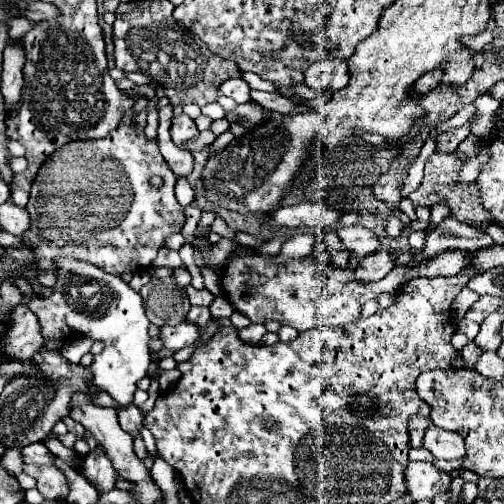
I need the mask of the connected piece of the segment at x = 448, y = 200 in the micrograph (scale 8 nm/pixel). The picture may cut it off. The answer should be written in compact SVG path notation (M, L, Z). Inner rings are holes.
M434 153L428 161L426 161L426 169L424 169L424 179L418 187L416 193L410 195L410 201L414 205L422 205L422 207L432 207L436 203L446 203L450 207L450 215L454 219L458 219L460 223L470 225L476 231L484 231L486 225L496 225L494 219L490 217L490 213L482 207L480 203L480 193L478 193L478 185L476 181L472 183L460 183L460 169L464 165L466 157L460 153Z

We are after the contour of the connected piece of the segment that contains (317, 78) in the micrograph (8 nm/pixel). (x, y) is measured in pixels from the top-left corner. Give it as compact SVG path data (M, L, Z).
M318 61L306 71L304 77L304 83L318 95L340 91L346 87L346 81L348 81L346 61Z

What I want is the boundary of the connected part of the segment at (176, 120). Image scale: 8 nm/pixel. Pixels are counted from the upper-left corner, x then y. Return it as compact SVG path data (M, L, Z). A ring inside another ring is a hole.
M182 113L182 115L172 117L172 129L170 129L170 133L172 133L172 141L174 141L180 149L184 149L184 143L186 143L190 137L194 137L194 135L198 133L198 129L196 129L194 119L190 119L186 113Z

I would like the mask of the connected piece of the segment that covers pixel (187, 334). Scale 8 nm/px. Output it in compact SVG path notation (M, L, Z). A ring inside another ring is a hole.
M180 323L180 325L166 325L160 329L160 335L162 335L162 341L164 341L164 347L166 349L184 349L184 347L190 347L198 337L200 337L200 327L196 323Z

